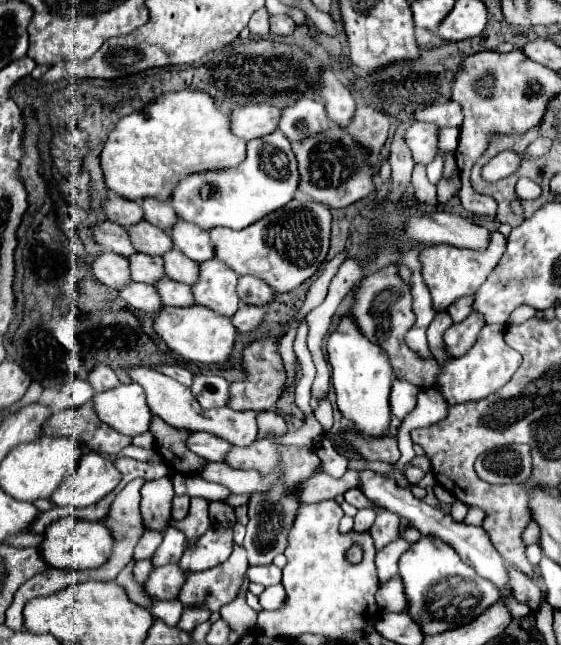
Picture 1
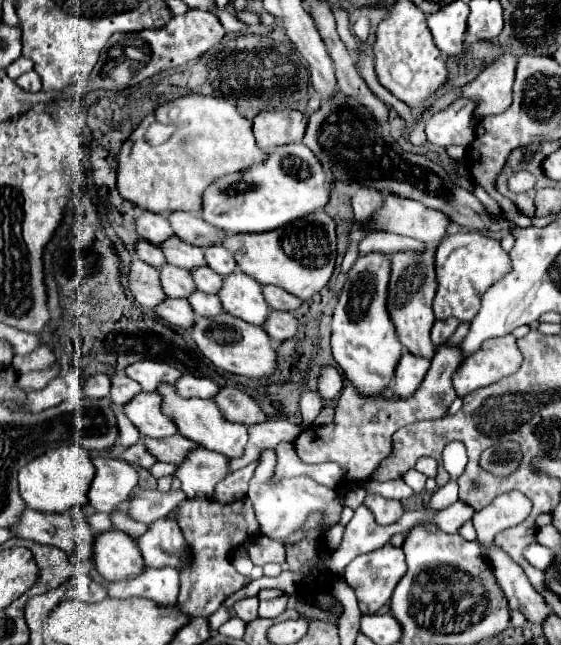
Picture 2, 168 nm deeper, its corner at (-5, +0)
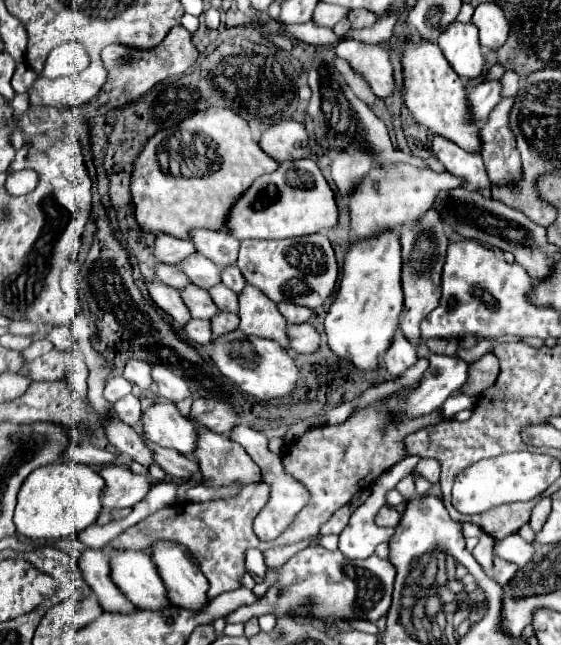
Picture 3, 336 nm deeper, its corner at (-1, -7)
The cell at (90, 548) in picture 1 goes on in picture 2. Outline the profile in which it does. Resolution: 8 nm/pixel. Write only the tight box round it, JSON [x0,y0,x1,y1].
[93,530,145,582]

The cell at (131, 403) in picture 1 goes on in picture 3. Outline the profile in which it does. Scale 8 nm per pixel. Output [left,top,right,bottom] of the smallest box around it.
[139,401,197,457]

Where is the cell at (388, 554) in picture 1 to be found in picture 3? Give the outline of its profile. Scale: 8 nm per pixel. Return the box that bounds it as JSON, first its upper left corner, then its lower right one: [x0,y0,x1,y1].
[227,545,395,627]

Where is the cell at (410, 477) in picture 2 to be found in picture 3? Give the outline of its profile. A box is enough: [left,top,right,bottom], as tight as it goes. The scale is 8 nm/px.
[395,475,415,501]

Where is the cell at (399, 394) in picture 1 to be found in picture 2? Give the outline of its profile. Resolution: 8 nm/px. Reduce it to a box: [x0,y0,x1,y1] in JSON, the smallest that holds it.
[395,352,431,398]

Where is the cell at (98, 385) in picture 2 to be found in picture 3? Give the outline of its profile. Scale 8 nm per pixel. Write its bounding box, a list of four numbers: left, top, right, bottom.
[105,377,131,403]

